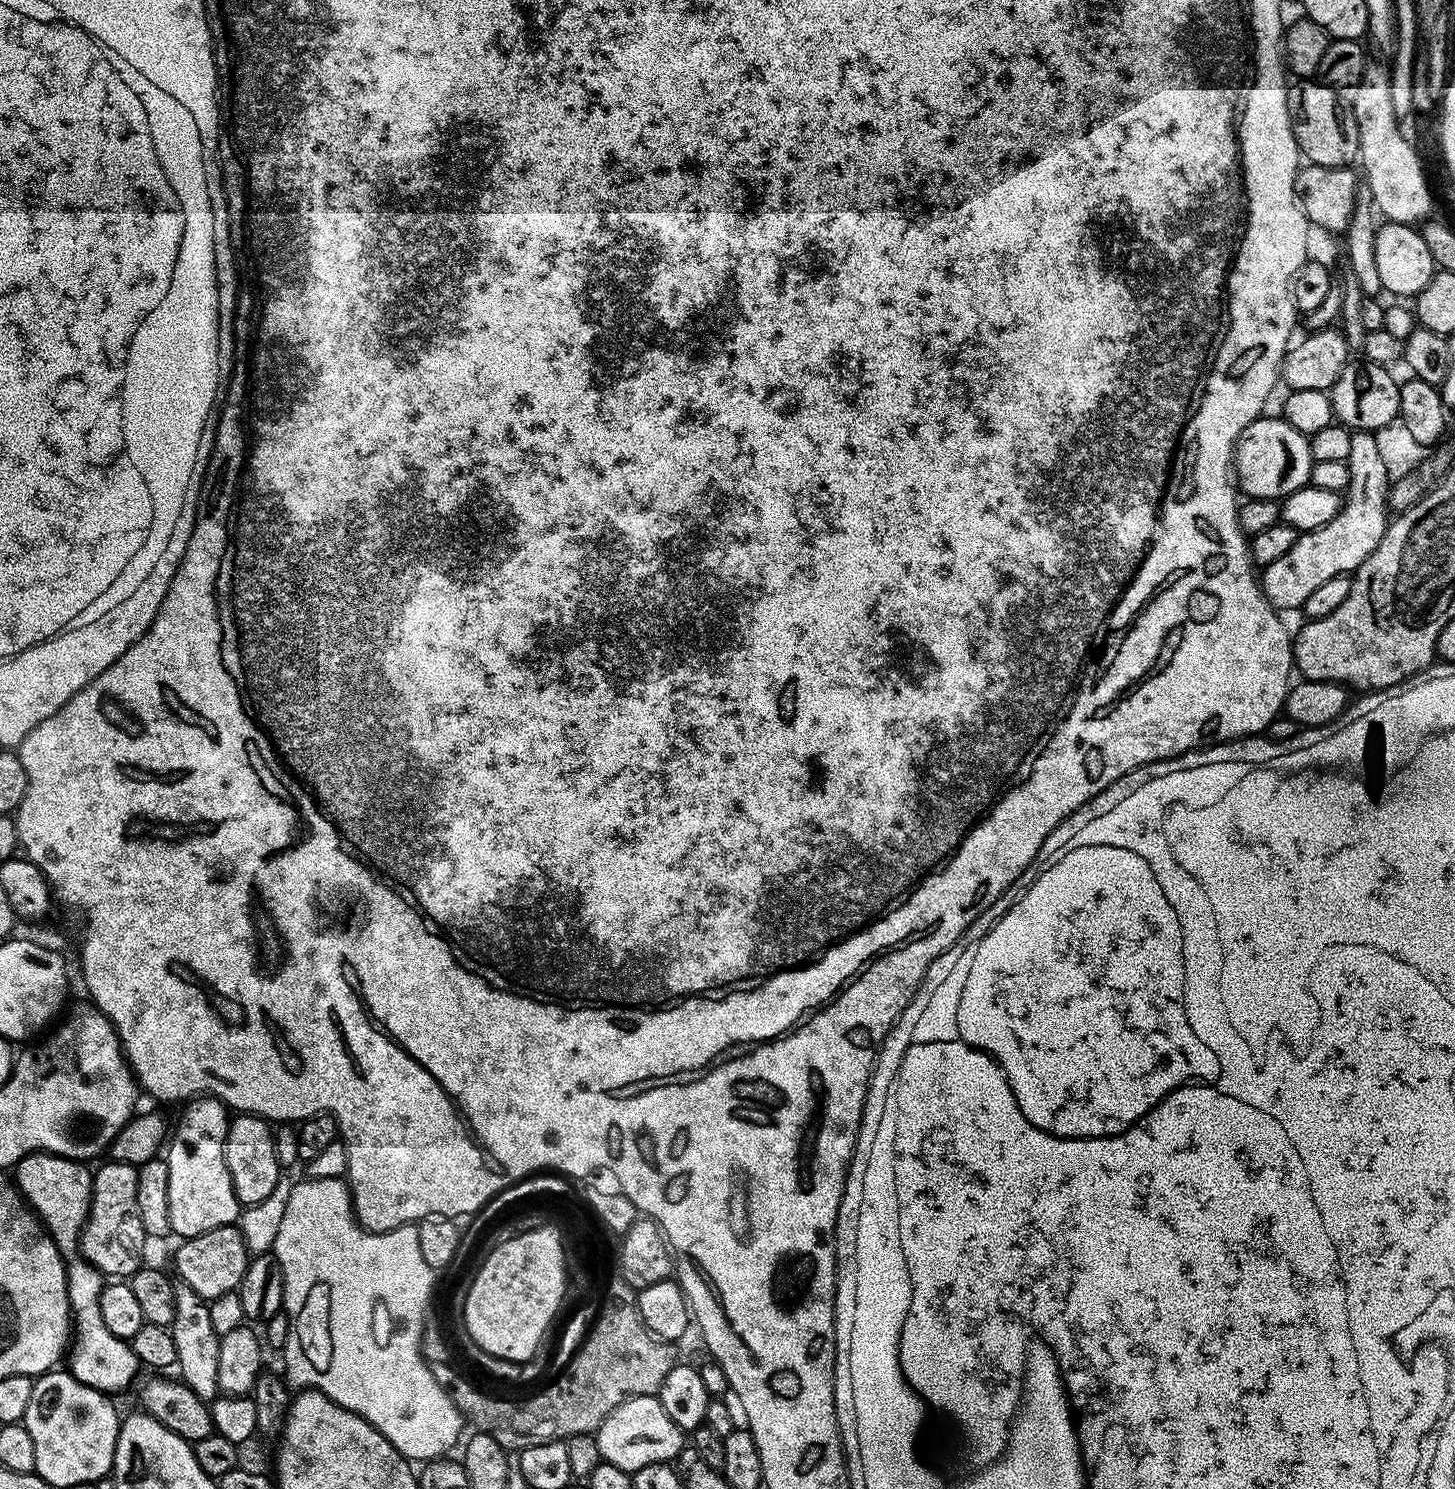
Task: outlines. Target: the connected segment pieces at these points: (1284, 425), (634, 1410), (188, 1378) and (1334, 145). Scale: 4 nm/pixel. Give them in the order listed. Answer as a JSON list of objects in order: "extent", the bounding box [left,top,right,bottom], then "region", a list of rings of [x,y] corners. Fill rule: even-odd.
[{"extent":[1234,416,1314,500],"region":[[[1267,416],[1257,418],[1242,430],[1234,453],[1234,476],[1239,491],[1254,500],[1280,500],[1305,487],[1312,478],[1314,461],[1309,437],[1286,419]]]},{"extent":[594,1396,686,1473],"region":[[[631,1396],[623,1400],[601,1422],[594,1433],[596,1444],[605,1461],[626,1473],[634,1473],[642,1466],[675,1461],[686,1446],[686,1432],[671,1420],[656,1396]]]},{"extent":[170,1283,220,1402],"region":[[[175,1283],[175,1318],[170,1326],[174,1338],[175,1350],[178,1351],[177,1369],[181,1381],[198,1394],[200,1400],[212,1402],[219,1395],[218,1346],[220,1337],[211,1325],[209,1303],[196,1294],[184,1283]]]},{"extent":[1288,82,1362,168],"region":[[[1296,82],[1288,90],[1288,109],[1292,119],[1292,133],[1310,164],[1327,168],[1347,168],[1355,165],[1362,152],[1362,128],[1352,115],[1351,107],[1340,105],[1341,93],[1319,82]]]}]

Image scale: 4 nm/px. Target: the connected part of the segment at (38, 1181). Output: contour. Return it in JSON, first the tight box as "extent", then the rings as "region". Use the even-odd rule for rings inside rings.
{"extent":[14,1152,93,1253],"region":[[[29,1152],[14,1165],[14,1183],[29,1208],[40,1217],[52,1241],[61,1253],[76,1252],[84,1235],[84,1226],[88,1222],[88,1211],[92,1209],[93,1169],[87,1163],[71,1160],[65,1156],[53,1156],[50,1152]]]}

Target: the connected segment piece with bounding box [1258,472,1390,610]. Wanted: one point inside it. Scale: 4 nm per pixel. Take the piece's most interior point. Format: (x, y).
(1338, 548)

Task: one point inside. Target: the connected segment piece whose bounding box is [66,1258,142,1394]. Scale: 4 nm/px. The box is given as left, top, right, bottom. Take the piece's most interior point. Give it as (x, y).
(101, 1360)

